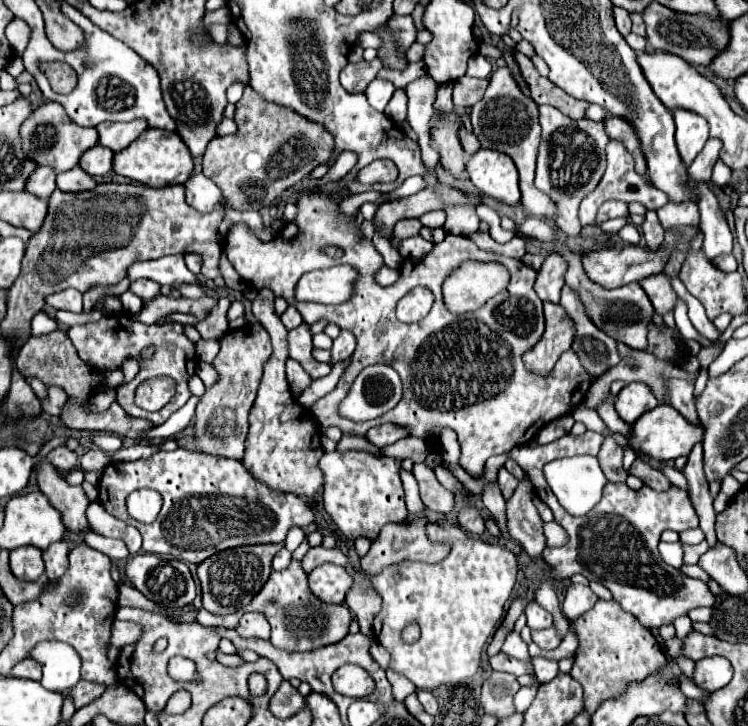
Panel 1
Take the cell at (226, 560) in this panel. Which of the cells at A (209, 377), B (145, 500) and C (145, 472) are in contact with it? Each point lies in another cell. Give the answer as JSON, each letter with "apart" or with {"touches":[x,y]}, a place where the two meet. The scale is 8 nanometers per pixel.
{"A":"apart","B":"apart","C":{"touches":[239,546]}}

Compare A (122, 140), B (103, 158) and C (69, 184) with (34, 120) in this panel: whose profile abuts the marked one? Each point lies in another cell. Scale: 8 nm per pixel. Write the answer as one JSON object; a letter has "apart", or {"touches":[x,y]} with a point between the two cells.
{"A":{"touches":[97,135]},"B":{"touches":[84,152]},"C":{"touches":[67,170]}}

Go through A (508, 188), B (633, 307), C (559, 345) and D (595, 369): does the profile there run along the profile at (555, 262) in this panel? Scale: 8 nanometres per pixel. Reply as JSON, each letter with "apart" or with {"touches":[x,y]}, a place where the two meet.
{"A":"apart","B":{"touches":[567,264]},"C":{"touches":[551,302]},"D":{"touches":[560,293]}}

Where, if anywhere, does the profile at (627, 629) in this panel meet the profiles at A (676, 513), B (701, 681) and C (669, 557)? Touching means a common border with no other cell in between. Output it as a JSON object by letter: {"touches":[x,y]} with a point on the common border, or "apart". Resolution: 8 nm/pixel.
{"A":{"touches":[632,614]},"B":"apart","C":"apart"}

